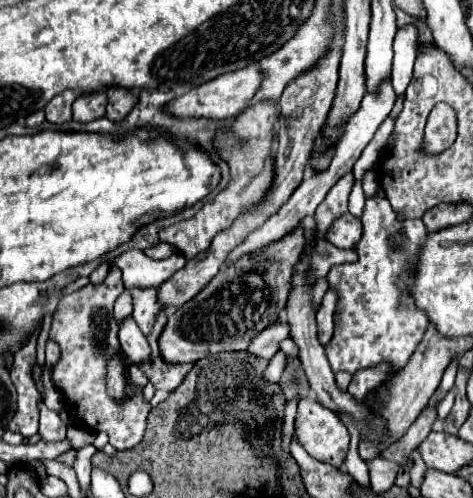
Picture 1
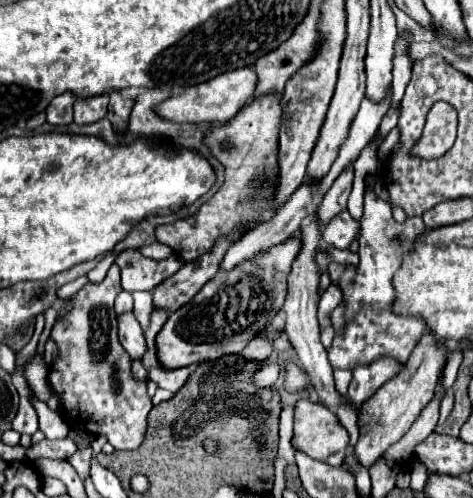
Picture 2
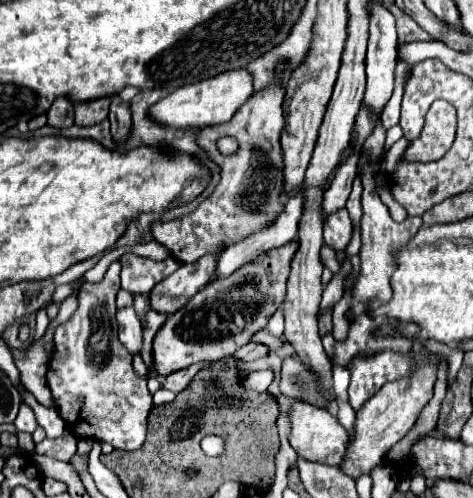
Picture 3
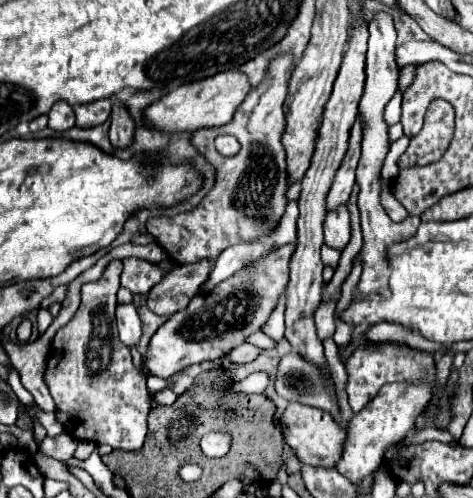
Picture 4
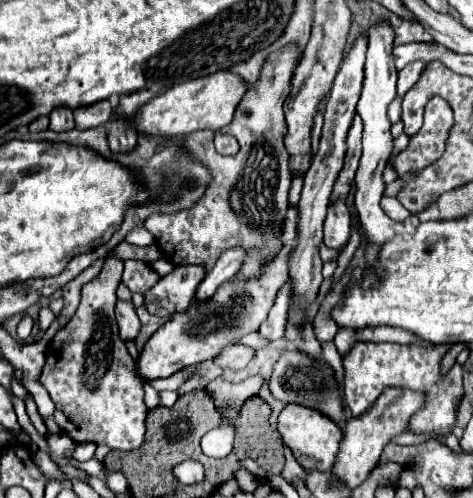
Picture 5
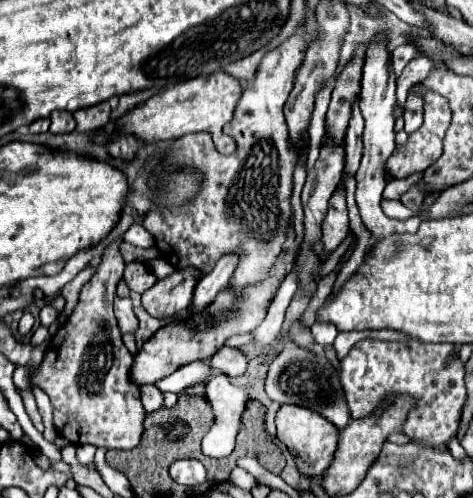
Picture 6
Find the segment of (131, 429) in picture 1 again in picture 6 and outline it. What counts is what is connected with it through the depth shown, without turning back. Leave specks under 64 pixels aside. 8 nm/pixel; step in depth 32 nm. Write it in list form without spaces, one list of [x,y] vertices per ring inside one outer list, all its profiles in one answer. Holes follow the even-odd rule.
[[[118,238],[114,244],[110,244],[104,250],[94,276],[80,290],[80,298],[78,298],[74,312],[70,314],[66,324],[60,326],[54,340],[50,340],[42,364],[30,376],[32,384],[42,388],[52,402],[54,428],[58,430],[58,434],[62,438],[66,438],[74,446],[92,444],[96,448],[106,448],[106,450],[110,450],[110,448],[132,450],[132,448],[136,448],[136,444],[140,444],[140,438],[144,432],[142,424],[144,424],[146,412],[140,402],[140,388],[130,382],[132,354],[128,352],[128,348],[122,342],[122,334],[120,334],[120,328],[116,324],[116,316],[112,310],[114,296],[116,296],[116,284],[122,278],[124,266],[126,266],[126,262],[120,254],[120,242],[122,242],[122,238]]]

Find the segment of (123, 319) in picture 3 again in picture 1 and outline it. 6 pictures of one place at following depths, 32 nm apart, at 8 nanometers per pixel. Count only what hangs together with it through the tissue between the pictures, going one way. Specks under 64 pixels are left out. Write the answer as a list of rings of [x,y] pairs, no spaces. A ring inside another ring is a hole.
[[[128,316],[128,320],[120,322],[120,344],[122,350],[128,354],[128,360],[134,364],[144,364],[150,358],[150,346],[146,342],[146,336],[140,332],[138,324]]]

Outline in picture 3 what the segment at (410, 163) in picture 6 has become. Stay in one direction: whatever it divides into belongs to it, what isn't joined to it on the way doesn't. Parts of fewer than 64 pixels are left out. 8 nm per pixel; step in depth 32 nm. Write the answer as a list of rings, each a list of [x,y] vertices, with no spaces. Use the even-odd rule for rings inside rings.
[[[436,100],[428,114],[426,124],[416,140],[410,142],[402,156],[408,156],[408,162],[434,162],[440,160],[448,146],[454,142],[454,106],[444,100]]]

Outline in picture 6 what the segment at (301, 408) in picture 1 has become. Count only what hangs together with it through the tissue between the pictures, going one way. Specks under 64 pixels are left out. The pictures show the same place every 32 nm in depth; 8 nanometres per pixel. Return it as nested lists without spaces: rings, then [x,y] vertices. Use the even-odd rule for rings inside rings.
[[[282,404],[276,412],[276,428],[278,428],[278,440],[298,456],[296,466],[306,478],[320,476],[332,462],[332,456],[338,446],[338,430],[332,428],[328,420],[322,420],[316,412],[292,404]]]

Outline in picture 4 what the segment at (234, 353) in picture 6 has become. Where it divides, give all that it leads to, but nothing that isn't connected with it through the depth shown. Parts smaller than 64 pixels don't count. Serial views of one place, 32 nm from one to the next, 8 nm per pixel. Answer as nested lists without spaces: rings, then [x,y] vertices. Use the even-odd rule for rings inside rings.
[[[240,344],[238,348],[232,348],[232,352],[228,352],[228,354],[220,360],[220,364],[223,367],[226,367],[228,364],[240,366],[240,364],[246,364],[246,362],[254,360],[258,354],[260,354],[260,348],[256,348],[256,346],[252,346],[252,344]]]

